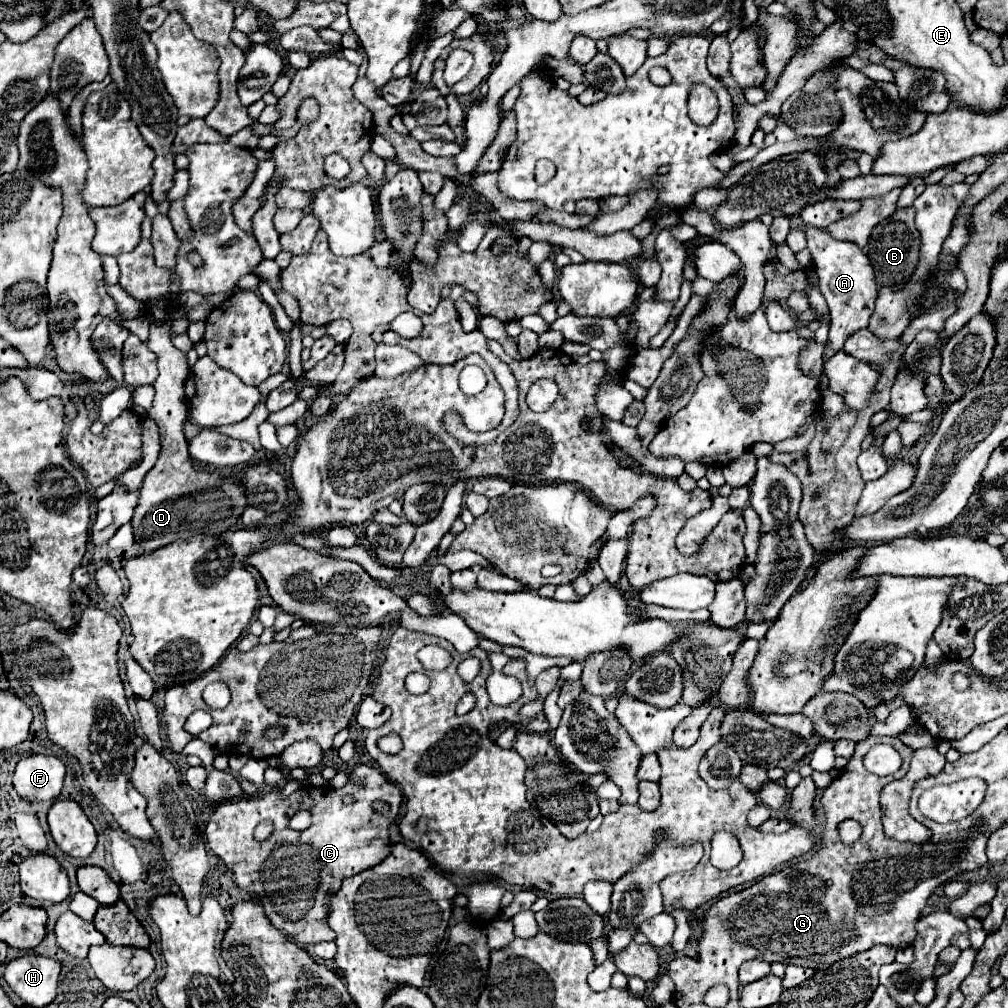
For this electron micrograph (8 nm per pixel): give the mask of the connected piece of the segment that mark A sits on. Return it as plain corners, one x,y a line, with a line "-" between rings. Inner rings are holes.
807,227
805,235
807,235
807,247
811,249
813,255
815,273
819,275
819,287
829,305
829,315
831,315
825,357
833,357
837,351
843,349
843,343
847,341
847,337
851,337
851,333
857,333
859,329
867,327
871,313
875,311
879,285
875,281
873,265
857,245
847,241
835,241
831,239
831,235
827,235
817,227

